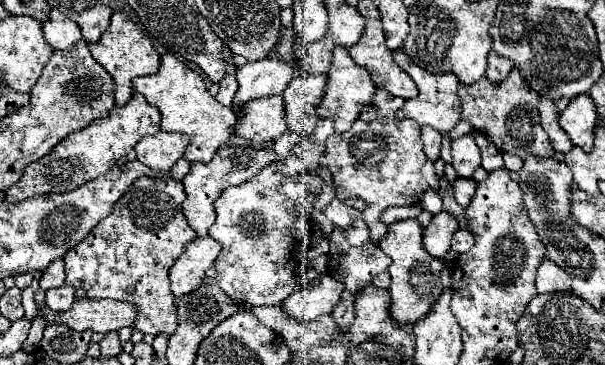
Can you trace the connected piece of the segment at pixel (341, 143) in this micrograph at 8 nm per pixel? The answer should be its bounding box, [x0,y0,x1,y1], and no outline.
[319,89,429,243]

